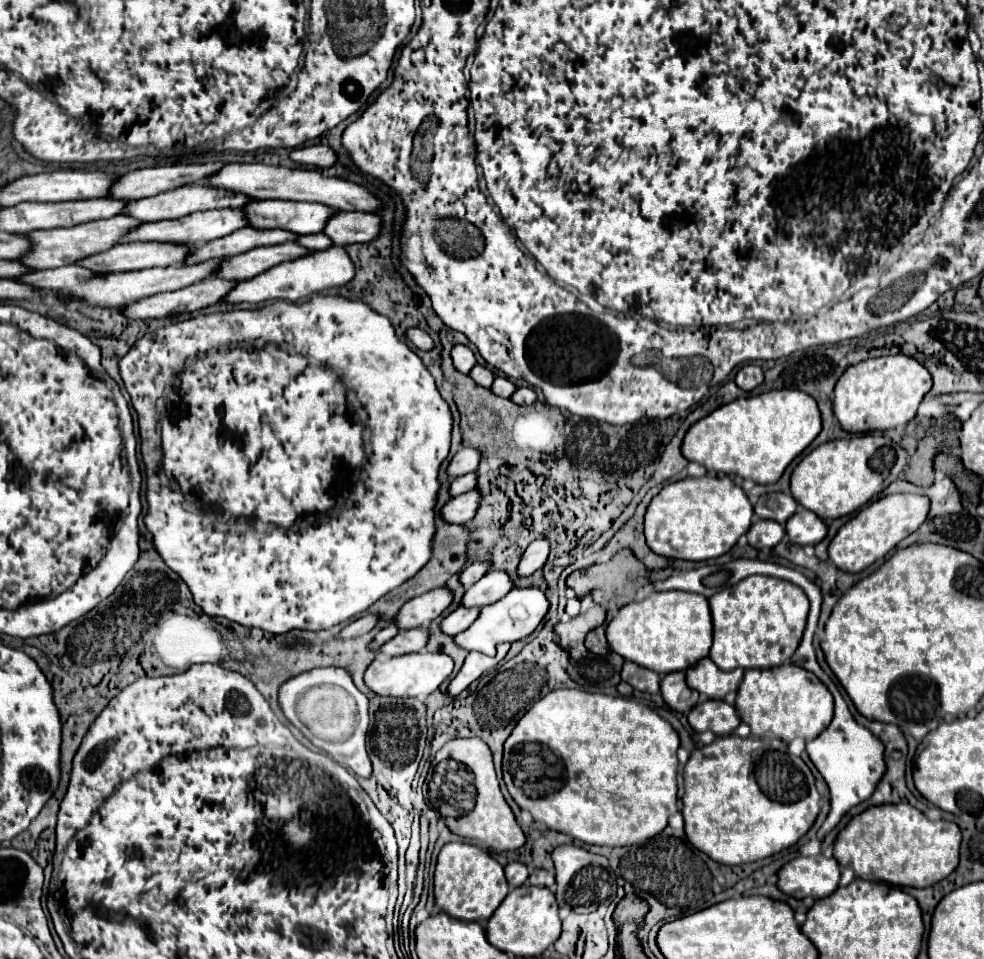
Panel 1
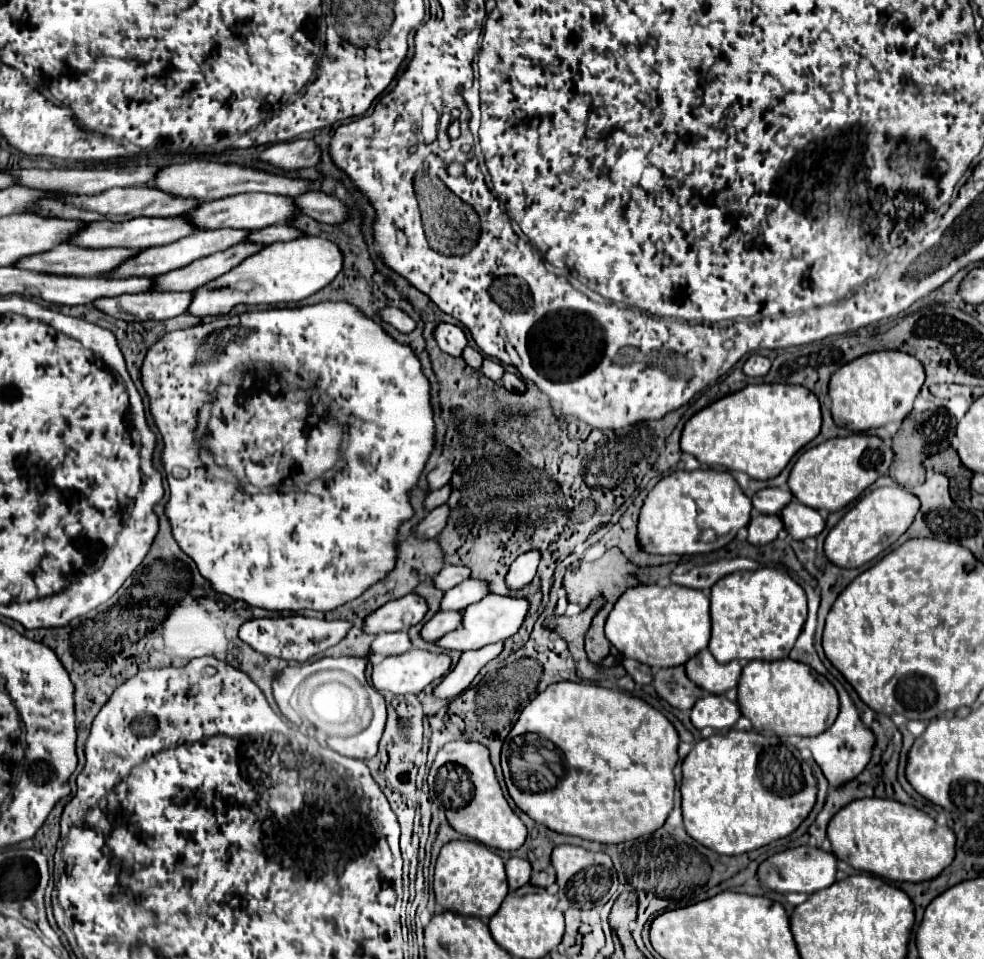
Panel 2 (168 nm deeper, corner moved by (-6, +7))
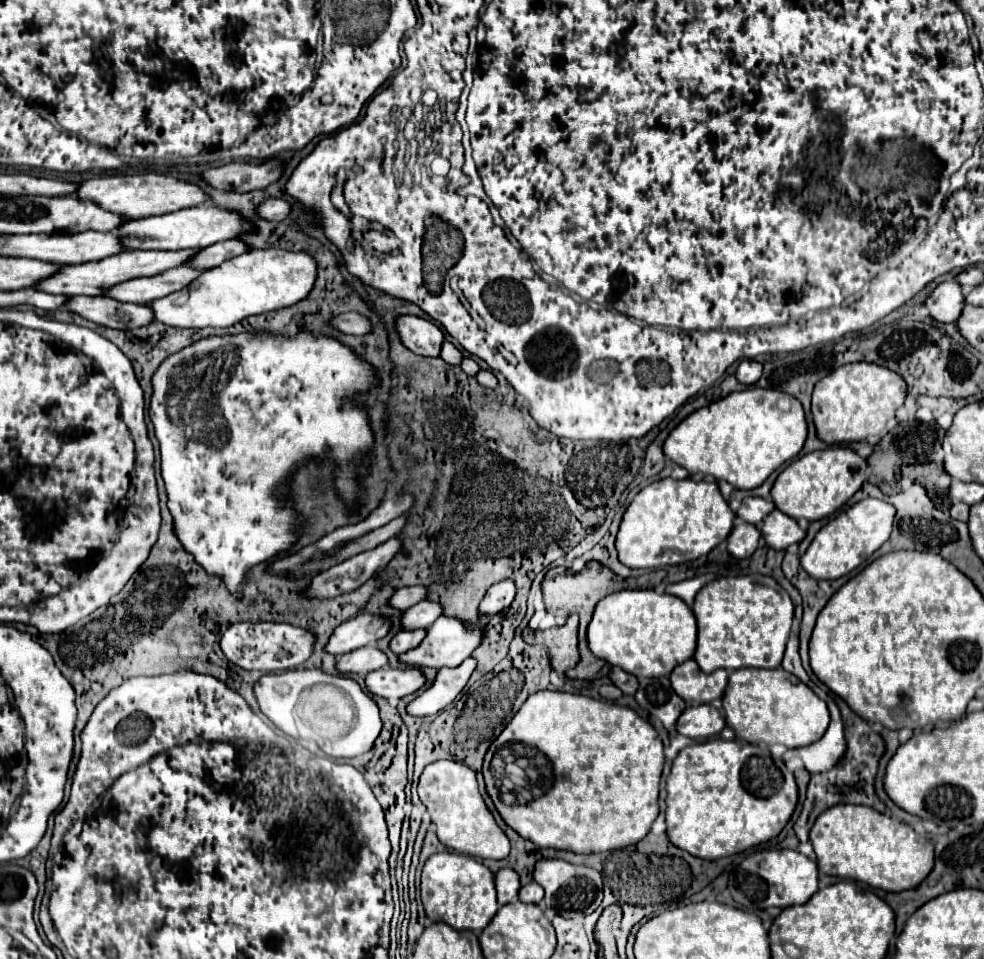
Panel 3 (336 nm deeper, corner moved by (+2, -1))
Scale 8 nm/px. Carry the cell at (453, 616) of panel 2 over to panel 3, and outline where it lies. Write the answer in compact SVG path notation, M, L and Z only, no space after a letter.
M414 629L414 631L400 631L398 635L394 635L392 643L390 643L390 649L400 655L400 653L406 653L414 647L418 647L422 643L422 639L426 637L426 629Z

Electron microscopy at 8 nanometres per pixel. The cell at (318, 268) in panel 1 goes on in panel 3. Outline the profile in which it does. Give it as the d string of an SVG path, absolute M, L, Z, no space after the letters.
M252 249L218 267L208 269L186 289L152 301L156 321L170 327L230 327L250 315L290 307L310 295L318 277L318 263L304 251Z

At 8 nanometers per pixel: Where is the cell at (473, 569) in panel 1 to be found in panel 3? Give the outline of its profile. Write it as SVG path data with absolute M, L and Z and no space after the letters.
M416 585L416 587L406 587L406 589L398 589L394 593L394 597L390 599L390 605L396 609L408 609L420 601L424 601L428 597L428 589L424 585Z

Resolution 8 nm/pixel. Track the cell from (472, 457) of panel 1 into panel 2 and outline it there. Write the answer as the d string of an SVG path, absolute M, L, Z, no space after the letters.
M444 461L440 463L436 469L432 469L428 475L426 475L426 481L428 481L428 491L436 491L440 489L442 485L446 485L452 477L452 463Z

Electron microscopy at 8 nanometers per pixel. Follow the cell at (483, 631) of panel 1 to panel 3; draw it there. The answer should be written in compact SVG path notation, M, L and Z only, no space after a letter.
M438 617L438 621L434 621L434 625L428 629L426 639L422 641L422 645L418 645L418 649L412 649L410 653L402 653L398 655L402 663L412 665L412 667L458 667L464 659L468 659L474 649L482 643L482 639L486 637L486 631L478 625L468 625L458 617Z

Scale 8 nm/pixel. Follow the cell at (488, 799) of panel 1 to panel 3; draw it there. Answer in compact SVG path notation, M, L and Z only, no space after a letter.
M442 759L442 761L434 761L426 765L426 769L420 775L418 795L420 795L420 801L428 809L432 823L436 825L436 835L440 843L444 843L446 847L458 853L472 855L472 857L482 857L482 859L508 857L510 839L498 827L494 815L486 807L478 789L476 773L468 765L462 765L450 759Z

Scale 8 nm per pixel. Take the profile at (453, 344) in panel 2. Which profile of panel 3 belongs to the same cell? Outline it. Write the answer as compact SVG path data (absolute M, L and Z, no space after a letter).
M404 315L396 319L396 329L400 331L402 343L414 351L416 355L424 355L424 357L438 357L442 343L444 343L444 333L438 325L420 319L420 317L412 317L412 315Z

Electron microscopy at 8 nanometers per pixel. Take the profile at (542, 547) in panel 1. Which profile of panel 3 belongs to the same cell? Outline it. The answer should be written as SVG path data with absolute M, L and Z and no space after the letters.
M504 579L496 585L492 585L488 589L488 593L484 595L482 603L480 603L480 611L484 615L492 615L492 613L498 613L506 607L510 607L510 603L514 601L514 595L516 595L516 585L512 579Z

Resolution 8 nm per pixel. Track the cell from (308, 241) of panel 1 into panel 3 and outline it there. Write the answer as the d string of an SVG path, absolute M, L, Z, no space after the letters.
M228 239L228 241L220 241L220 243L214 243L202 249L188 265L202 265L202 269L210 269L210 267L218 267L224 261L238 257L242 253L248 253L248 251L250 247L242 239Z

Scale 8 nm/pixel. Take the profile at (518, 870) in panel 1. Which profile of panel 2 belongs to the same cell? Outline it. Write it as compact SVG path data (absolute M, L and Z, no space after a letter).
M512 857L506 861L506 875L508 875L508 885L510 889L518 889L522 885L526 885L530 881L530 873L532 873L532 867L526 859L520 859L520 857Z

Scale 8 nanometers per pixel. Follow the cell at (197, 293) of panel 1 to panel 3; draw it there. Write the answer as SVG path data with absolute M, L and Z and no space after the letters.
M72 297L66 305L72 313L110 329L136 329L154 321L154 311L148 305L120 303L112 297Z

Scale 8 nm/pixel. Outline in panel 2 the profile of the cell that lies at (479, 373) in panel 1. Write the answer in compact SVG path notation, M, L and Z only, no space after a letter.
M466 347L464 351L462 351L462 359L470 365L470 367L474 367L474 369L480 369L480 365L482 365L482 355L476 351L476 349L472 349L472 347Z

